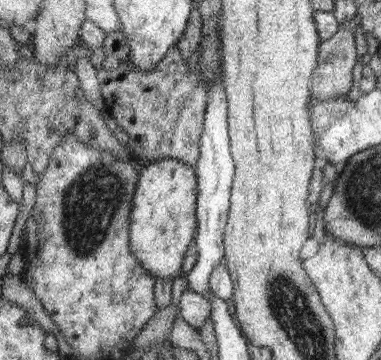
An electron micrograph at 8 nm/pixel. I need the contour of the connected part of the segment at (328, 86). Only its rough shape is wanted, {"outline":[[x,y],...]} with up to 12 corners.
{"outline":[[344,21],[320,44],[310,93],[348,95],[358,63],[354,32]]}

